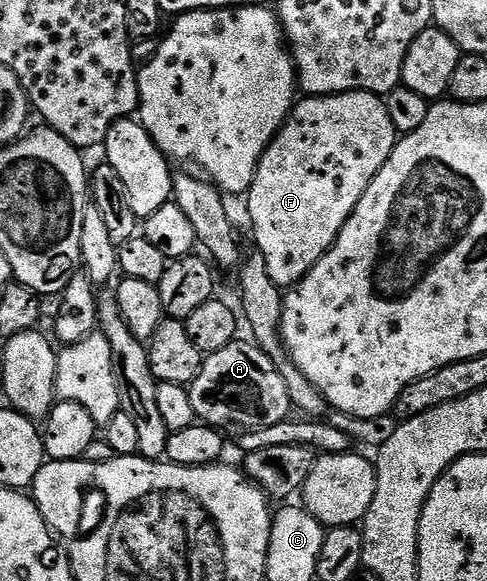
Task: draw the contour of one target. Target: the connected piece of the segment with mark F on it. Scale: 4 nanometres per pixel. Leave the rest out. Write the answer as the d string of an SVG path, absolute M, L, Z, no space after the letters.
M355 91L333 95L306 95L295 104L294 108L290 110L289 117L283 123L282 130L270 140L270 145L262 152L262 158L256 167L256 175L250 184L249 194L245 198L245 201L247 200L246 209L250 212L250 221L254 224L254 241L258 244L255 246L257 252L264 255L264 263L268 263L268 275L272 275L272 283L276 283L280 287L293 287L310 274L314 264L334 246L334 241L340 235L344 223L348 223L348 219L354 214L356 203L360 203L364 191L368 191L372 179L376 179L380 167L384 167L384 163L388 163L394 146L398 144L399 140L400 134L388 116L385 100L379 94Z

